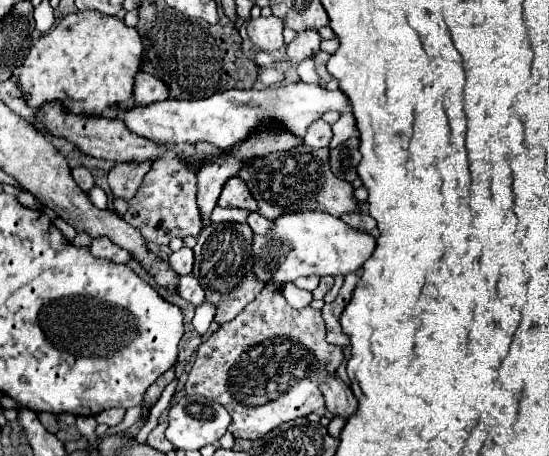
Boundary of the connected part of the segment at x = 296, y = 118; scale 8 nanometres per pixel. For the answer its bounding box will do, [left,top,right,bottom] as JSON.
[118,82,350,150]

